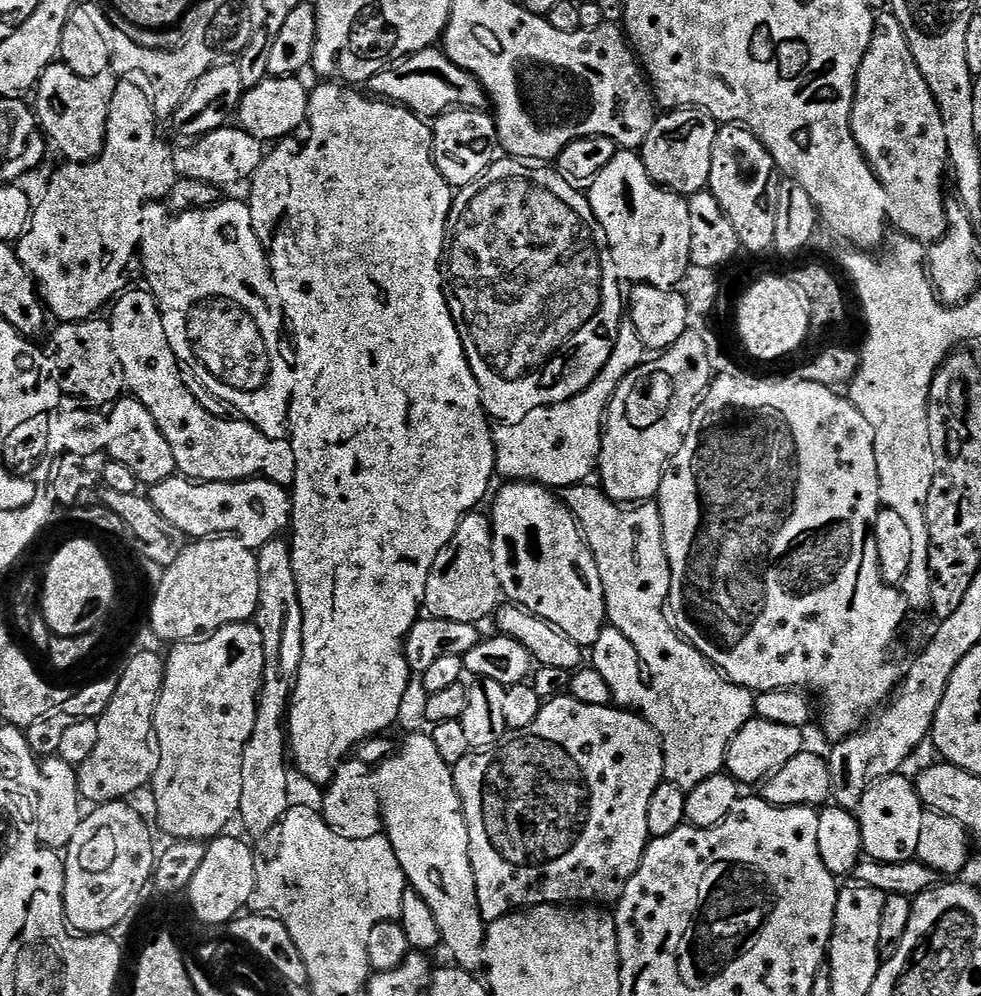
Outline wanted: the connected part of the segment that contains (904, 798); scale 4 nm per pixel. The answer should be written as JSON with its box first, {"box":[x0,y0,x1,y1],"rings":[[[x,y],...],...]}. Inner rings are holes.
{"box":[858,774,926,863],"rings":[[[904,774],[887,776],[860,799],[858,819],[862,830],[864,856],[878,863],[905,863],[916,856],[921,837],[922,818],[926,809],[916,792],[915,783]]]}

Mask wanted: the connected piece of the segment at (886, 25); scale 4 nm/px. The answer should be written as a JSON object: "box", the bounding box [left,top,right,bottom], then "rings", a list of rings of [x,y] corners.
{"box":[852,10,950,242],"rings":[[[888,10],[877,15],[870,46],[862,58],[862,66],[858,66],[852,107],[852,133],[864,157],[868,159],[868,165],[875,172],[876,179],[884,187],[891,227],[896,228],[897,233],[921,242],[942,239],[948,231],[949,209],[949,205],[944,204],[944,171],[947,173],[950,168],[946,130],[942,130],[942,114],[930,94],[930,86],[926,86],[926,78],[922,78],[922,70],[918,70],[918,62],[914,62],[906,30],[902,30],[902,22],[898,22],[898,18]]]}

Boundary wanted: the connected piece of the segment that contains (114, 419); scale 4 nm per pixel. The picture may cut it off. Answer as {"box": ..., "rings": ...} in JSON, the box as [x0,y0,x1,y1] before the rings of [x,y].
{"box":[106,398,177,486],"rings":[[[121,398],[111,405],[110,415],[106,420],[108,428],[108,453],[111,459],[122,462],[122,466],[130,466],[134,470],[137,481],[141,485],[151,486],[166,478],[177,475],[174,462],[174,450],[170,450],[170,442],[158,430],[150,410],[142,406],[135,398]]]}

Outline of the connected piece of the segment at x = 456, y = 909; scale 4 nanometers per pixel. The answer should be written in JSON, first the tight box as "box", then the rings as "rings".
{"box":[381,731,486,974],"rings":[[[421,731],[403,738],[404,744],[402,740],[395,755],[389,757],[387,767],[381,772],[387,795],[387,809],[390,810],[388,823],[391,824],[391,829],[387,832],[388,841],[392,844],[411,891],[417,892],[426,902],[426,906],[434,910],[434,922],[438,922],[443,947],[448,947],[449,954],[456,959],[453,961],[465,972],[476,974],[486,964],[486,922],[478,906],[474,870],[470,862],[470,838],[464,808],[456,789],[456,777],[453,769],[446,762],[442,762],[442,754],[438,754],[431,735]]]}

